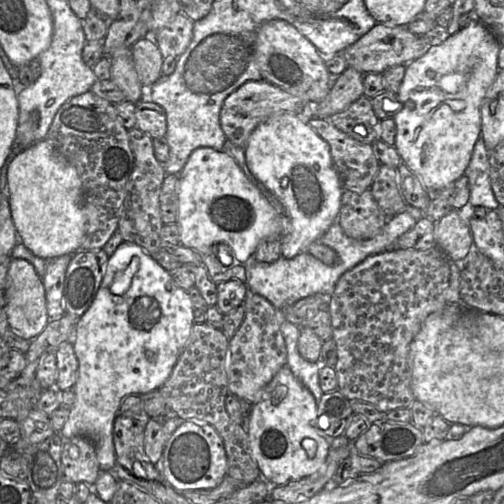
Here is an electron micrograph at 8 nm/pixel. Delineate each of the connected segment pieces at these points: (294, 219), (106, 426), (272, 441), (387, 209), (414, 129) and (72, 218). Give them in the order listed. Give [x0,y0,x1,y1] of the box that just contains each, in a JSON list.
[[244,112,344,259],[59,242,194,472],[246,365,331,486],[369,165,406,217],[394,20,500,192],[7,139,86,260]]

